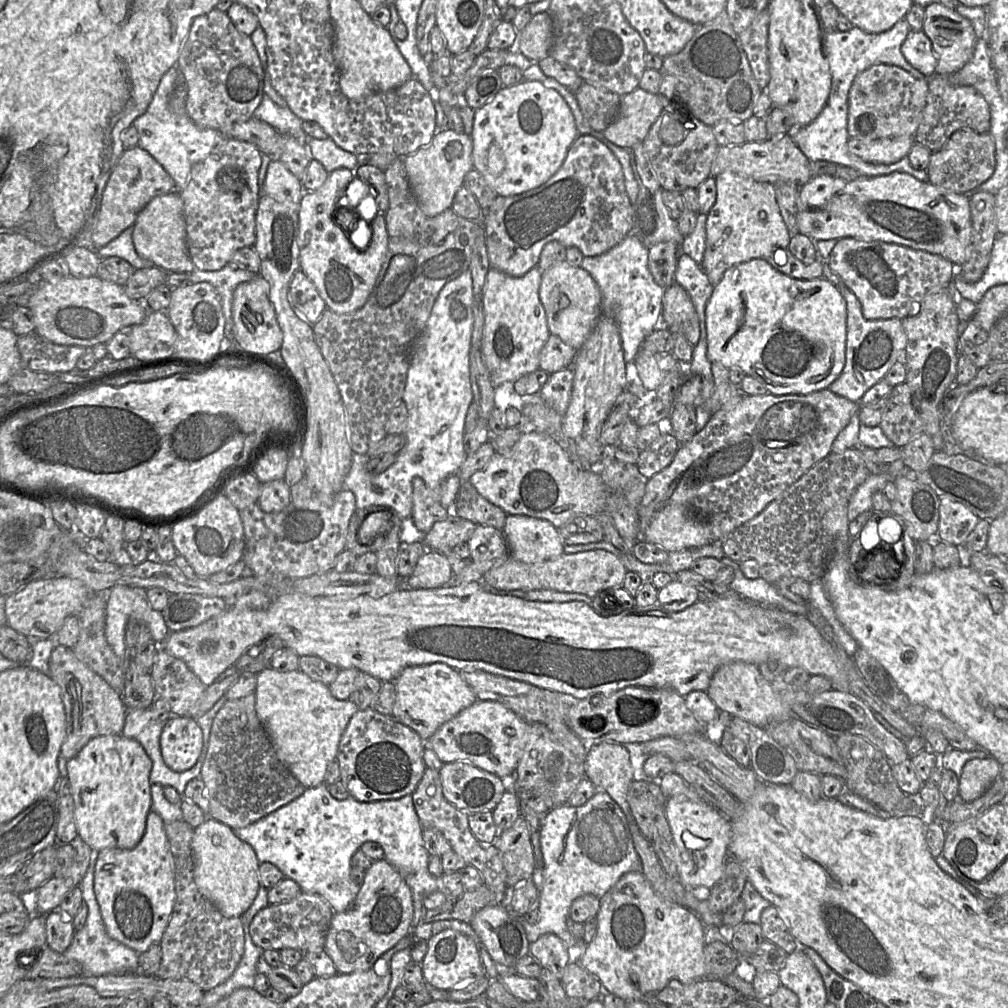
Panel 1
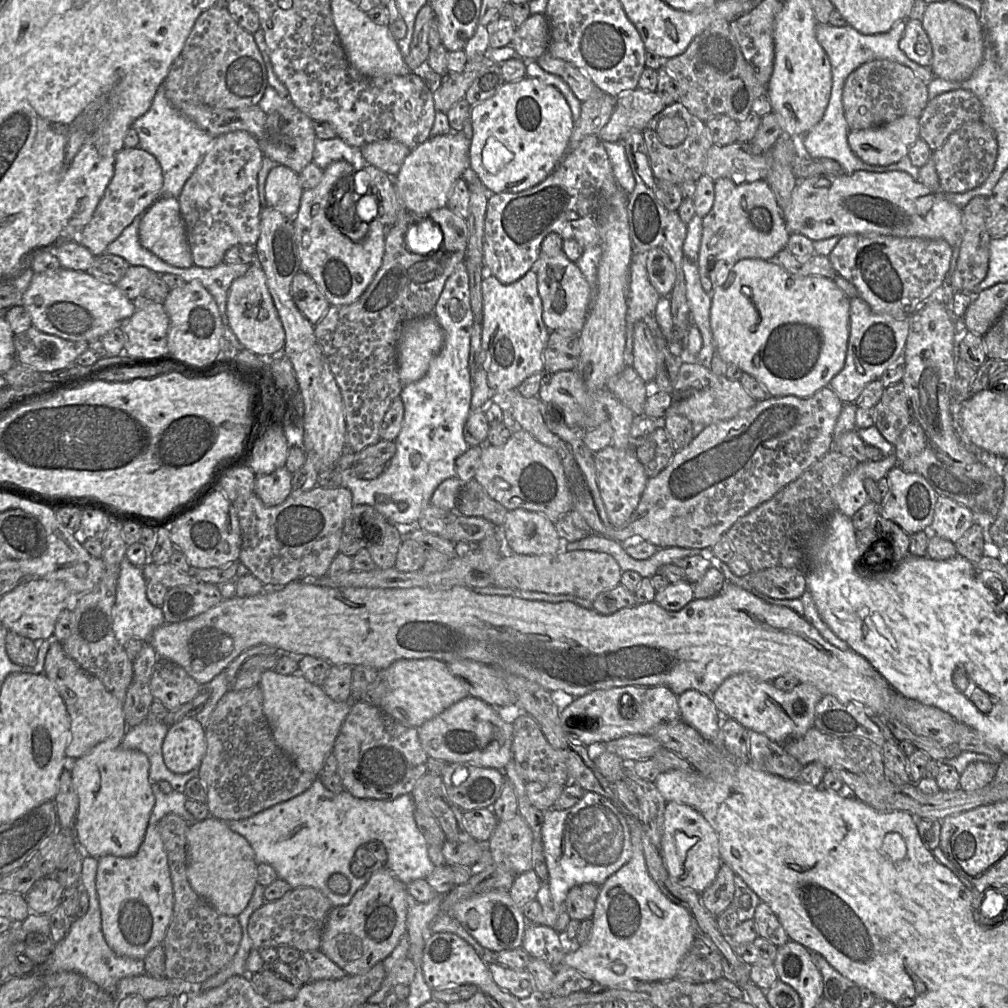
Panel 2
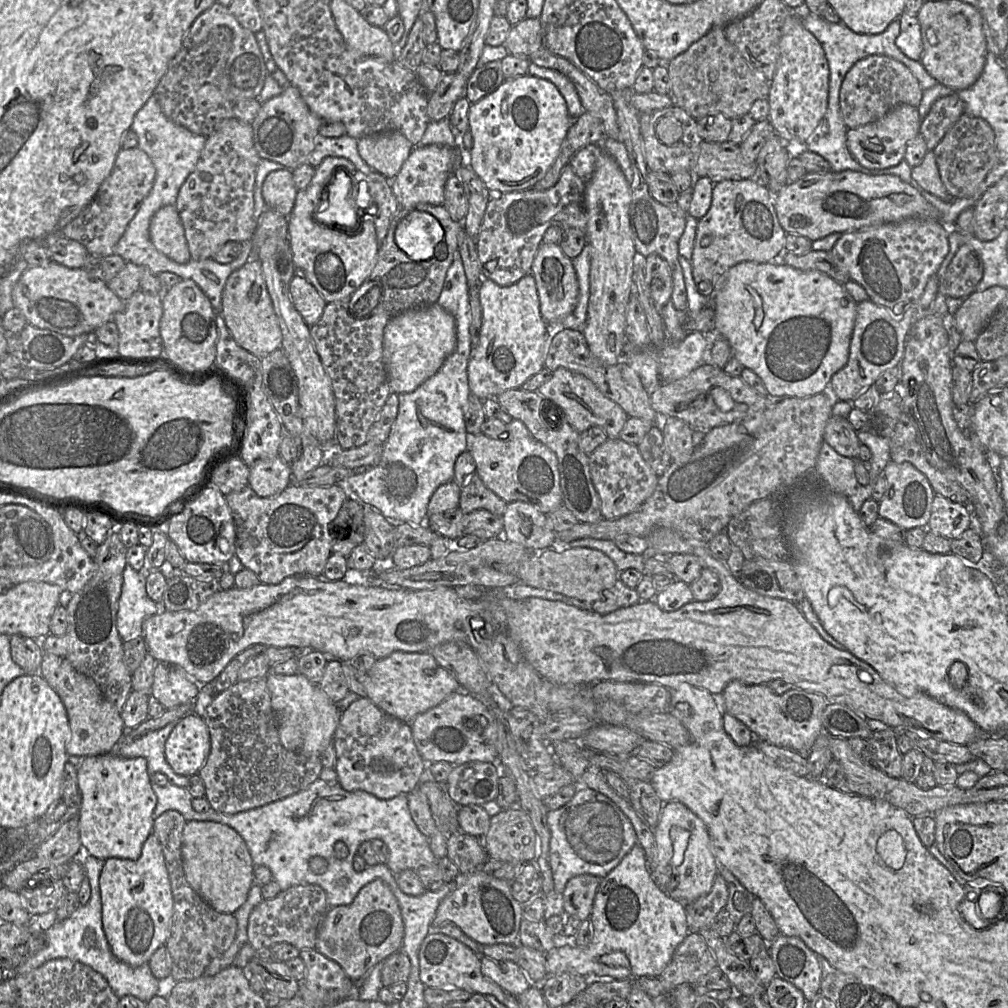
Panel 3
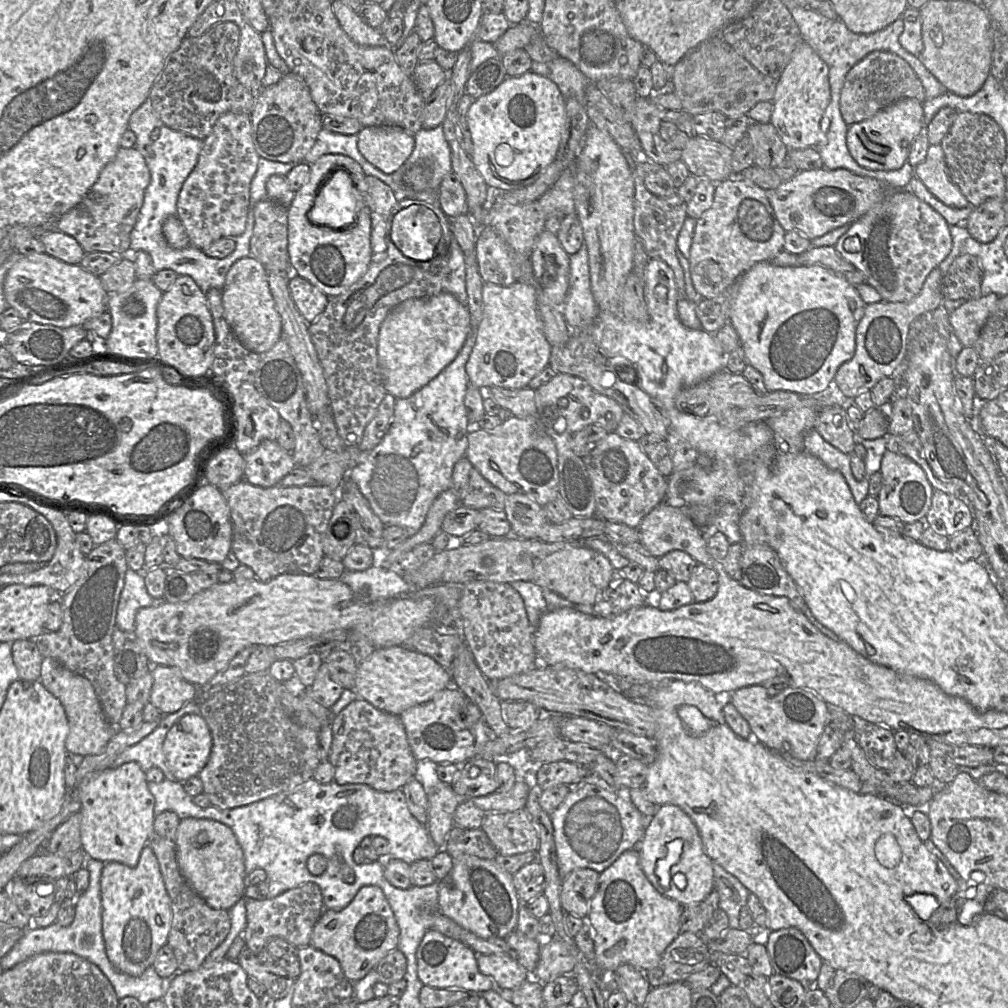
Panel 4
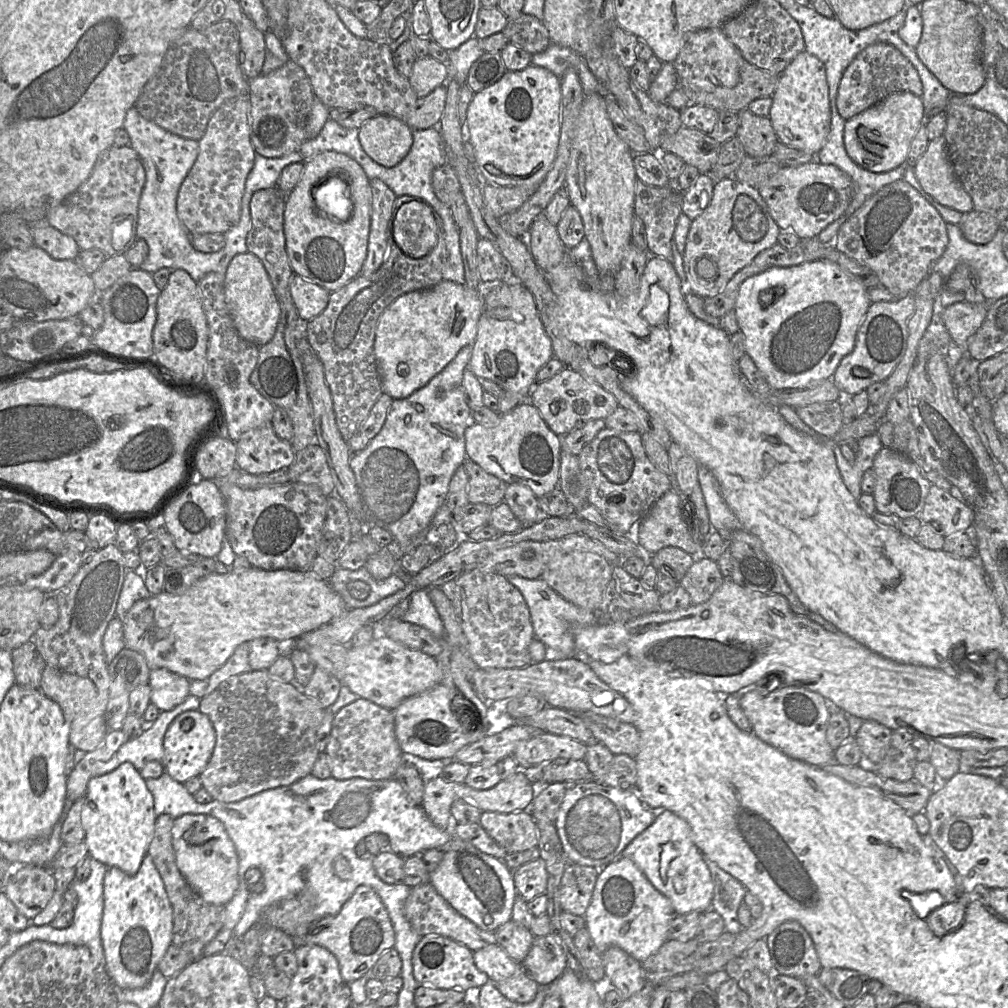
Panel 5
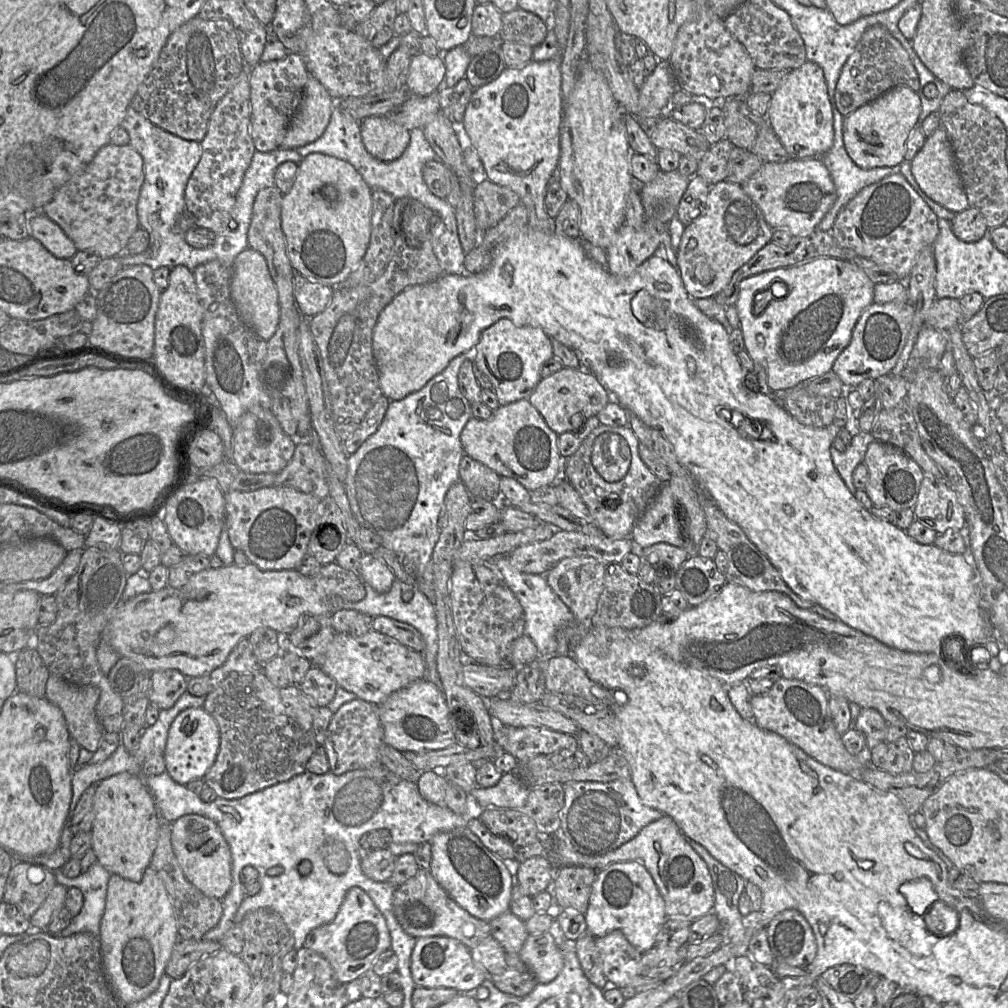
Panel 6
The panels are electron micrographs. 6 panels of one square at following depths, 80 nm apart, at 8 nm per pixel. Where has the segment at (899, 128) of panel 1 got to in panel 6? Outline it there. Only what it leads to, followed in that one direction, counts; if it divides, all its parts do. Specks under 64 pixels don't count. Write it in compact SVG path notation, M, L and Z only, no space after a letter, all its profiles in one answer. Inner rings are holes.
M881 24L873 25L864 31L841 70L834 95L836 108L843 117L848 116L899 85L917 92L920 87L918 72L908 52L887 28Z

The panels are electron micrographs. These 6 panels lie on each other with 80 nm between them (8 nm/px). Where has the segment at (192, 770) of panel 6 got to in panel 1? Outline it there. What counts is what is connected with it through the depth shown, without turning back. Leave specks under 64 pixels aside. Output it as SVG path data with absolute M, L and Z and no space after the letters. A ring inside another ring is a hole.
M172 716L163 727L160 748L171 770L184 772L192 768L203 748L203 733L196 719Z

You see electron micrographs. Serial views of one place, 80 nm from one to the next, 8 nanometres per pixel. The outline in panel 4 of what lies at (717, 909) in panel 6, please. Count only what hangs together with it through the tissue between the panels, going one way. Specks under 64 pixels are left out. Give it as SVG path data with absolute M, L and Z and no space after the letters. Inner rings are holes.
M713 861L714 890L719 895L719 909L729 918L729 926L739 929L741 909L747 907L749 892L740 881Z

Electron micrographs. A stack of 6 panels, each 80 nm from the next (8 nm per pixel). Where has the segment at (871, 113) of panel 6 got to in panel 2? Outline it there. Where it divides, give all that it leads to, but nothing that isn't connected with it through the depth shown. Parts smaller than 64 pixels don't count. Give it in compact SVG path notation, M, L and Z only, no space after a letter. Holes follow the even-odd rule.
M902 116L884 125L849 131L847 141L853 153L864 163L873 166L888 166L908 156L909 148L919 138L919 118Z

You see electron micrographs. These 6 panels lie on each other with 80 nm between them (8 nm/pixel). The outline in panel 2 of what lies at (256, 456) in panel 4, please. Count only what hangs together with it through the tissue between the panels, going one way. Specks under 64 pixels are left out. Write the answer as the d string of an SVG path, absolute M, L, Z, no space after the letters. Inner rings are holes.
M286 467L267 475L256 475L255 494L267 506L283 503L292 491L292 474Z

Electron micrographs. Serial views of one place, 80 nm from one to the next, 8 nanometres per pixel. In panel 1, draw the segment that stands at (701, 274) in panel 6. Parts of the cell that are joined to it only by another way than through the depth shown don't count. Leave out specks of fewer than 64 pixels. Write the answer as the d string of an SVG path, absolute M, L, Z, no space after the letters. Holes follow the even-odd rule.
M724 171L714 179L717 197L707 214L706 246L700 264L713 286L728 269L752 259L767 259L775 248L787 248L792 236L776 202L774 185L731 171Z

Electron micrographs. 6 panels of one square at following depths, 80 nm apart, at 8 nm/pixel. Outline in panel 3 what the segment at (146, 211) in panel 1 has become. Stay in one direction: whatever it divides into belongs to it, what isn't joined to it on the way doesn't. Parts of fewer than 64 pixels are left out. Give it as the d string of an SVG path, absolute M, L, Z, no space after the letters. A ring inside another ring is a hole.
M176 205L160 208L150 223L150 238L155 247L179 264L191 260L184 226Z

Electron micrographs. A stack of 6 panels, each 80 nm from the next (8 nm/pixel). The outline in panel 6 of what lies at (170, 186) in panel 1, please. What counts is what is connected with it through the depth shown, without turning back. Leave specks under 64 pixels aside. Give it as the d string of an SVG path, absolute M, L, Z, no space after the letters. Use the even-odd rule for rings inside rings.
M107 144L94 156L83 172L56 190L41 212L58 224L77 250L93 251L102 259L122 255L139 227L137 203L145 178L141 155L131 146Z

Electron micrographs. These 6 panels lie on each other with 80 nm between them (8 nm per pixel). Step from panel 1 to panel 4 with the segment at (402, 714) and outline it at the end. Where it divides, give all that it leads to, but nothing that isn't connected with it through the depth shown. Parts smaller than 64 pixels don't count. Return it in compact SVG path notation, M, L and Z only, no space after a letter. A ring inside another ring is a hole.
M397 645L375 648L371 655L358 664L352 691L381 711L400 717L409 708L430 701L438 692L449 687L451 681L448 669L432 657Z

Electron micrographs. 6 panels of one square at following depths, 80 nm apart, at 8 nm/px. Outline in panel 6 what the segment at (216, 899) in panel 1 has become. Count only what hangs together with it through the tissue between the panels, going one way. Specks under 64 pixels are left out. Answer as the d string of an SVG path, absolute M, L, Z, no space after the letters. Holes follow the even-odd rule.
M186 814L171 829L172 848L187 880L206 896L222 900L232 885L232 856L219 826L205 816Z

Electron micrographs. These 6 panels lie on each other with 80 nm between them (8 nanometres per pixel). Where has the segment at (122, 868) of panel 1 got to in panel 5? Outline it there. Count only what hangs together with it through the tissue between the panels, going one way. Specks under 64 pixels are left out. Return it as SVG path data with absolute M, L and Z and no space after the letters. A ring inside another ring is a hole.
M145 855L135 875L108 867L104 877L101 939L112 983L125 989L146 986L172 944L172 938L173 908L152 857Z

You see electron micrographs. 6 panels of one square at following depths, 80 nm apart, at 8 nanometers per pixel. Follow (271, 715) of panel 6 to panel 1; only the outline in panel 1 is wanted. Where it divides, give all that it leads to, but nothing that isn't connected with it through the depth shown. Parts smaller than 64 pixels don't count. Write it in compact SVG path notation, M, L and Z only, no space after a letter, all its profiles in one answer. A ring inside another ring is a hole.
M255 692L241 699L227 700L216 714L200 778L208 790L209 817L231 829L258 821L306 790L277 757L258 718Z

